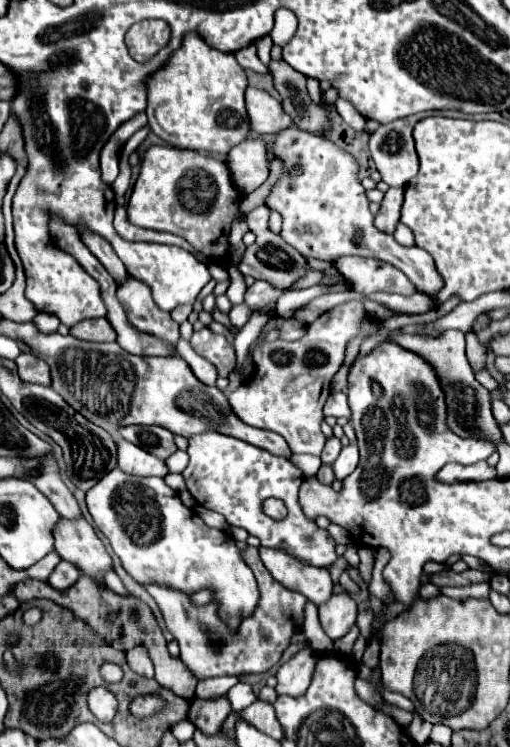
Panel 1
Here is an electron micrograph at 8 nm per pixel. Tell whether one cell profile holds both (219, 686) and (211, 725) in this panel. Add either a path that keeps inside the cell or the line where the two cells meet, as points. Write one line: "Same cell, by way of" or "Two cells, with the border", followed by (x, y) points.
Two cells, with the border (196, 698), (210, 701), (218, 699), (219, 697), (223, 697), (223, 695), (226, 695)

